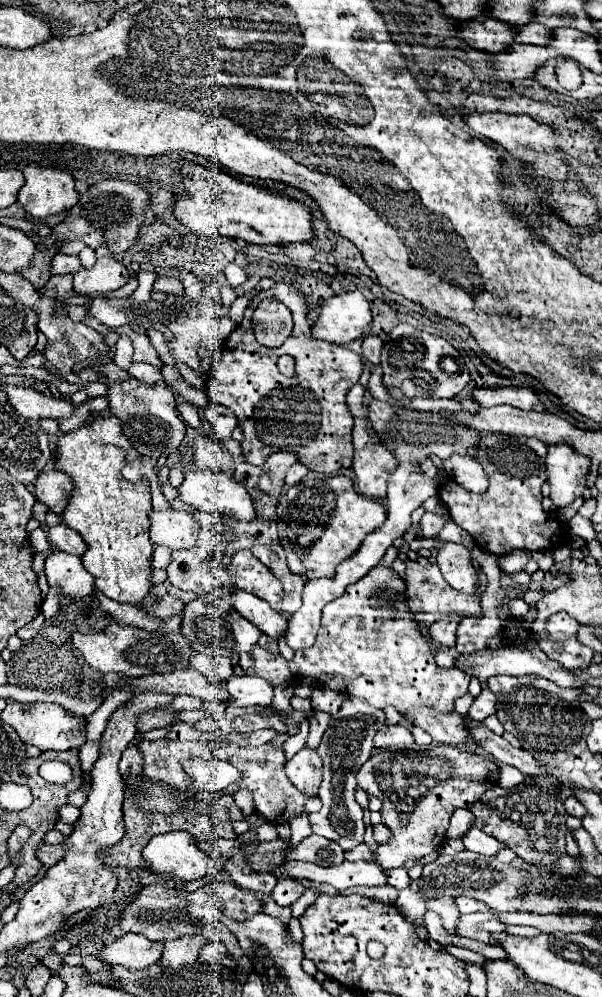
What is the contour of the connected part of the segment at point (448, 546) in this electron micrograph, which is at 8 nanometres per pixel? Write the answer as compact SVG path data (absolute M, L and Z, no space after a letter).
M446 543L439 548L437 564L444 574L444 580L458 592L476 594L478 574L470 564L470 550L462 544Z

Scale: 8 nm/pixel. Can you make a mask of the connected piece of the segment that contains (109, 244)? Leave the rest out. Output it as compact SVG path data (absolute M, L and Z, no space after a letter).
M104 180L80 196L78 204L70 210L70 216L54 228L54 234L64 242L84 240L90 248L106 246L110 252L120 254L134 244L148 206L150 196L144 188L124 180Z

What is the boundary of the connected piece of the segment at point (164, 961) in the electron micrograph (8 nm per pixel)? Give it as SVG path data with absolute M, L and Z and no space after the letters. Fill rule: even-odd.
M184 936L178 940L170 940L164 944L164 952L158 964L168 968L192 964L198 958L200 944L204 944L204 936Z

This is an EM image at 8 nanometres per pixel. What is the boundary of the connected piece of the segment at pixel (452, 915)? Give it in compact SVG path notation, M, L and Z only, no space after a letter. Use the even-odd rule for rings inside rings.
M440 896L440 900L428 900L428 910L434 910L442 918L442 926L450 936L456 934L456 920L460 918L460 912L454 904L454 900Z

